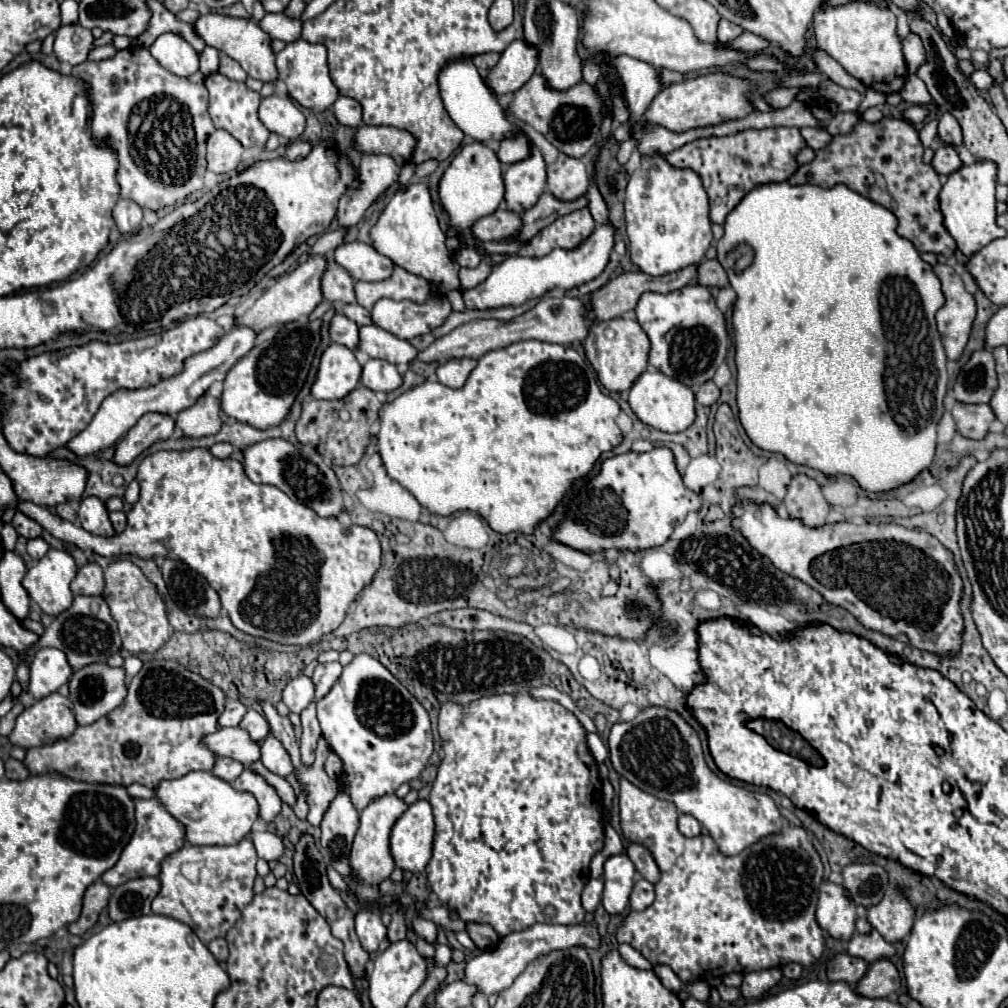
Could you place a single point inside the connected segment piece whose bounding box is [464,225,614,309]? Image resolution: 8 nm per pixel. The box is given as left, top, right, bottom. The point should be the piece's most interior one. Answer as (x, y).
(517, 279)

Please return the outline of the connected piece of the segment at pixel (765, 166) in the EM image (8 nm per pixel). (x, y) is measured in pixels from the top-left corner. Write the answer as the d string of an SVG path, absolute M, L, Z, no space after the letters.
M772 127L772 129L760 129L760 131L750 129L750 131L726 135L726 137L696 139L668 153L666 159L674 167L680 167L680 169L688 167L700 175L710 199L710 219L722 225L726 215L756 185L788 181L798 169L796 155L802 147L806 147L806 141L802 139L798 127Z

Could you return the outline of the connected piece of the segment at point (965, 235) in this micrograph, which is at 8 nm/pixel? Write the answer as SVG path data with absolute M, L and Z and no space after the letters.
M976 161L972 165L962 165L952 175L948 175L948 181L940 191L944 227L954 237L960 253L966 257L980 251L992 239L1006 235L1006 231L996 225L996 173L998 165L992 161Z

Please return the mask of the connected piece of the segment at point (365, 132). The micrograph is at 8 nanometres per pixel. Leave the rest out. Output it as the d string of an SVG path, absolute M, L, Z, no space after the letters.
M362 125L356 131L356 147L362 153L386 153L398 165L412 159L416 139L412 133L398 127L368 127Z

